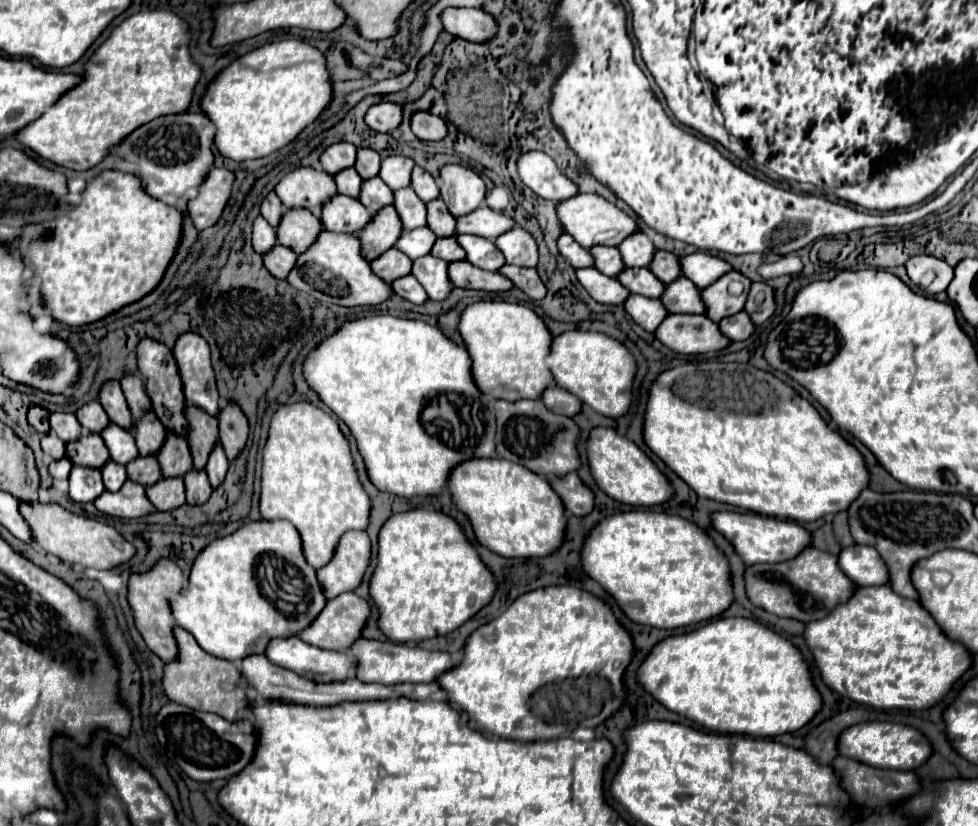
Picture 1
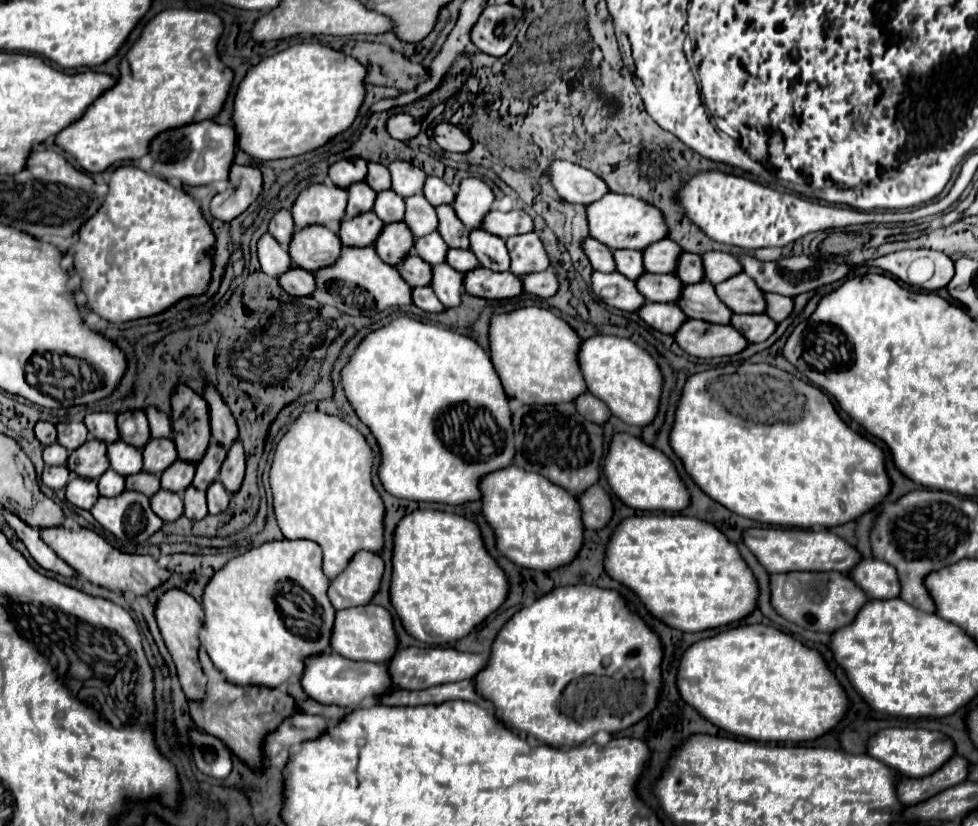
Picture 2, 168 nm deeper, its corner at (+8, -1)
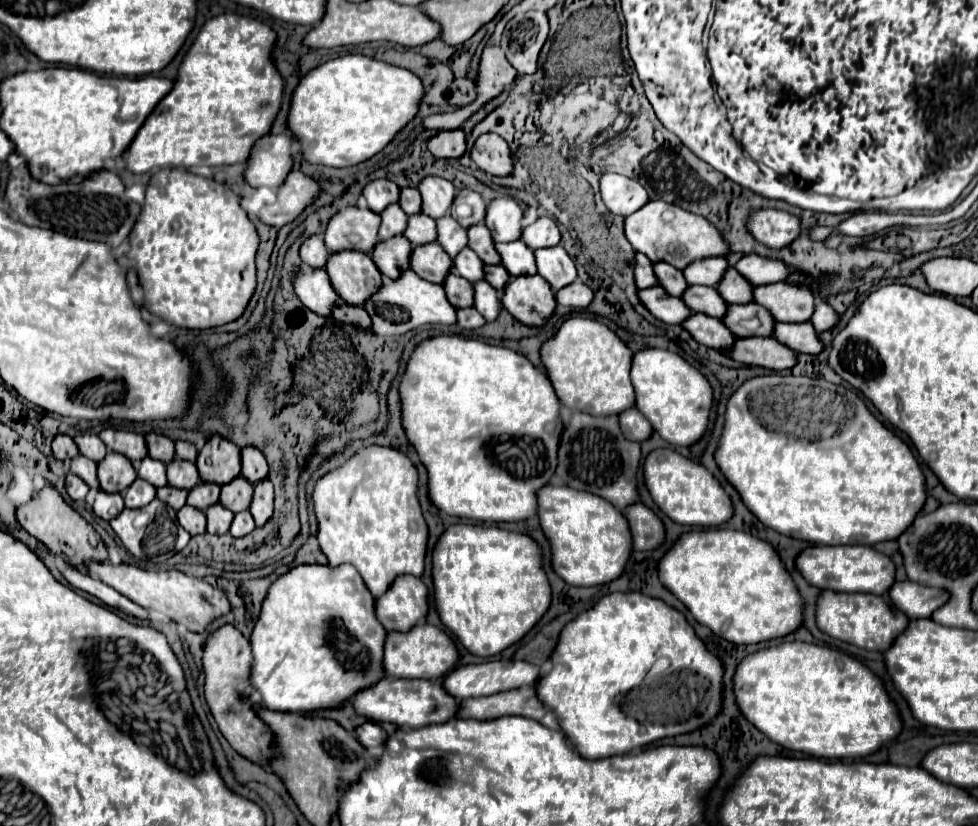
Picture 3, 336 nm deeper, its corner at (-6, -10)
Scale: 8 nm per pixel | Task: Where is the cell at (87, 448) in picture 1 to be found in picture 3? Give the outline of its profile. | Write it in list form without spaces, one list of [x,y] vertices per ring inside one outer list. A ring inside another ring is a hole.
[[[110,452],[102,464],[98,464],[98,480],[100,480],[100,488],[104,492],[120,492],[124,494],[124,490],[138,478],[134,466],[130,460],[126,460],[126,456],[122,454],[114,454]]]

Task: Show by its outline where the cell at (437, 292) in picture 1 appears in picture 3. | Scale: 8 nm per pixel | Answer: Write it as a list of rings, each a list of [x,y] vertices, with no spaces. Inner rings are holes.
[[[486,280],[474,282],[474,308],[478,308],[478,312],[482,312],[488,322],[494,322],[502,310],[500,292],[492,288]]]

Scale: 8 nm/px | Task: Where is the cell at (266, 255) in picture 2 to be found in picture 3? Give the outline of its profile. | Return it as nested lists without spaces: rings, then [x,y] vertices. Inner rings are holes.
[[[302,266],[294,280],[294,288],[302,304],[324,318],[332,318],[332,310],[338,306],[338,302],[342,302],[338,292],[334,292],[334,286],[330,284],[326,270]]]

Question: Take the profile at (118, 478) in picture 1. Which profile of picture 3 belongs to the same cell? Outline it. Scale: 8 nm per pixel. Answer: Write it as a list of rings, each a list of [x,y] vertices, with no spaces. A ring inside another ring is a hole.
[[[138,478],[126,492],[124,492],[124,504],[126,508],[142,508],[150,504],[156,498],[156,488],[152,484],[146,484],[146,480]]]

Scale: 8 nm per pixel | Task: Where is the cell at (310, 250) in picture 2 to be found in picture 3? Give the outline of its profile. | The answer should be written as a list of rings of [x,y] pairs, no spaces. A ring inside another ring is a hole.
[[[356,250],[332,254],[326,272],[342,300],[354,306],[362,306],[382,284],[382,274],[374,266],[374,260]]]

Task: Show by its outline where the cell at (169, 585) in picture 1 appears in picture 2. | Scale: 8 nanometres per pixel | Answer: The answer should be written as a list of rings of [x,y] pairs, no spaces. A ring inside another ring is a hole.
[[[170,587],[154,603],[154,617],[158,623],[160,635],[164,639],[164,645],[166,645],[166,649],[172,655],[172,661],[176,665],[182,691],[186,693],[188,699],[202,699],[206,679],[204,679],[204,673],[202,673],[200,663],[198,663],[200,641],[196,637],[196,631],[198,631],[200,621],[202,621],[202,605],[194,597],[190,597],[186,591],[178,589],[178,587]]]

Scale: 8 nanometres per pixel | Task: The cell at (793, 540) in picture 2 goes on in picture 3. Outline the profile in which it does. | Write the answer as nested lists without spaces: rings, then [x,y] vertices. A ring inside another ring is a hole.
[[[812,546],[800,552],[796,566],[810,584],[834,592],[886,594],[896,580],[896,564],[870,546]]]

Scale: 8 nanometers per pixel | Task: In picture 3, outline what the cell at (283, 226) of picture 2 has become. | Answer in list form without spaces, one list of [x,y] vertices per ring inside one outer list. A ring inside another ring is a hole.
[[[318,234],[318,236],[310,236],[308,240],[304,240],[300,248],[300,256],[312,268],[326,268],[326,260],[330,258],[330,252],[326,250],[322,236]]]

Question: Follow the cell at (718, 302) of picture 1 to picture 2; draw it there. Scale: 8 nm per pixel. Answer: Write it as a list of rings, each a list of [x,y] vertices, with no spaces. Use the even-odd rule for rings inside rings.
[[[742,273],[716,285],[716,295],[732,313],[764,313],[764,297],[756,283]]]

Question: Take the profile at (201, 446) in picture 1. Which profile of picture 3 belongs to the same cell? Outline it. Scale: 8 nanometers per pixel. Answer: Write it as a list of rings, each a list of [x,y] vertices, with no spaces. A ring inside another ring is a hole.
[[[238,476],[234,478],[230,484],[222,486],[222,494],[220,494],[220,504],[224,508],[228,508],[230,512],[242,512],[242,510],[250,510],[250,496],[252,496],[252,484]]]

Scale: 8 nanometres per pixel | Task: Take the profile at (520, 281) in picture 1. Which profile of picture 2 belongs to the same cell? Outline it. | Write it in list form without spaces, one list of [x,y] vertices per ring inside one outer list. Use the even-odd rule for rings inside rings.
[[[542,271],[542,273],[528,273],[522,277],[522,287],[526,293],[536,295],[536,297],[552,297],[558,289],[558,281],[554,277],[554,271]]]

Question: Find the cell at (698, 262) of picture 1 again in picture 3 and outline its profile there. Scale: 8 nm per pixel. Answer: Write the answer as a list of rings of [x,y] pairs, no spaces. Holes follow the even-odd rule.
[[[746,254],[742,256],[742,260],[738,260],[738,264],[734,266],[744,278],[748,278],[754,286],[762,286],[762,284],[774,284],[774,282],[782,282],[786,280],[786,276],[790,276],[788,272],[804,272],[802,268],[790,266],[782,260],[776,258],[766,258],[760,254]]]

